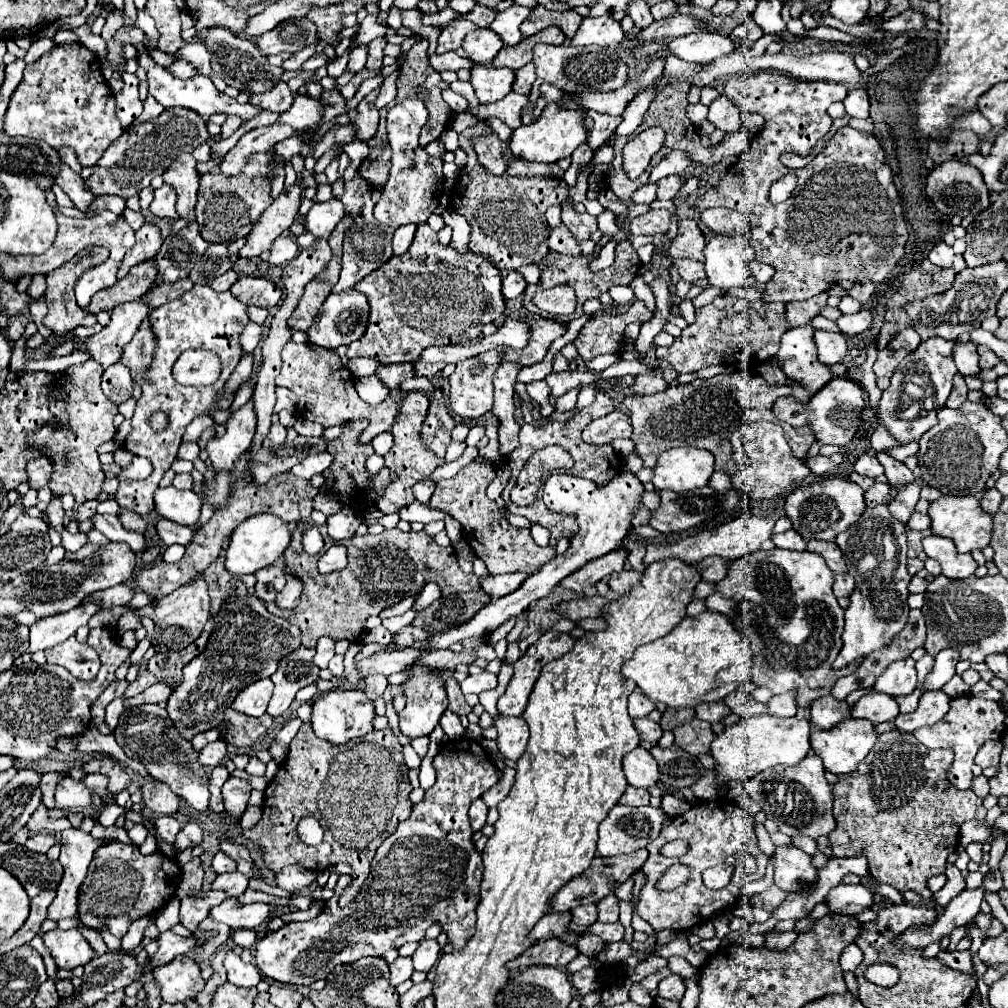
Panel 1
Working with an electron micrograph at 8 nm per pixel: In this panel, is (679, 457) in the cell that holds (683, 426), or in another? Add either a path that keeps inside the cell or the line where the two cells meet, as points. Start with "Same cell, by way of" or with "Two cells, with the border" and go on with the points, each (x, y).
Two cells, with the border (653, 468), (657, 464), (657, 459), (661, 457), (662, 452), (682, 446), (691, 446), (712, 453), (712, 456), (715, 458), (715, 471)

